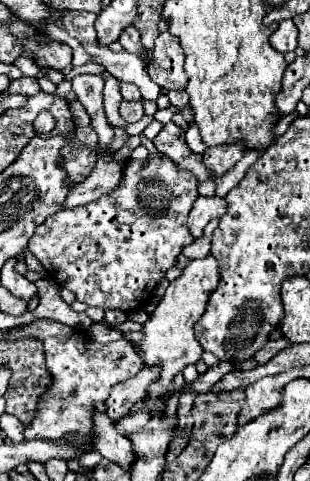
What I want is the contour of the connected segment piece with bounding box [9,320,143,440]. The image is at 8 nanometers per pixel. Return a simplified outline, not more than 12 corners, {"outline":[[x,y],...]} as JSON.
{"outline":[[55,320],[9,330],[45,344],[51,386],[27,440],[91,432],[95,400],[141,368]]}

